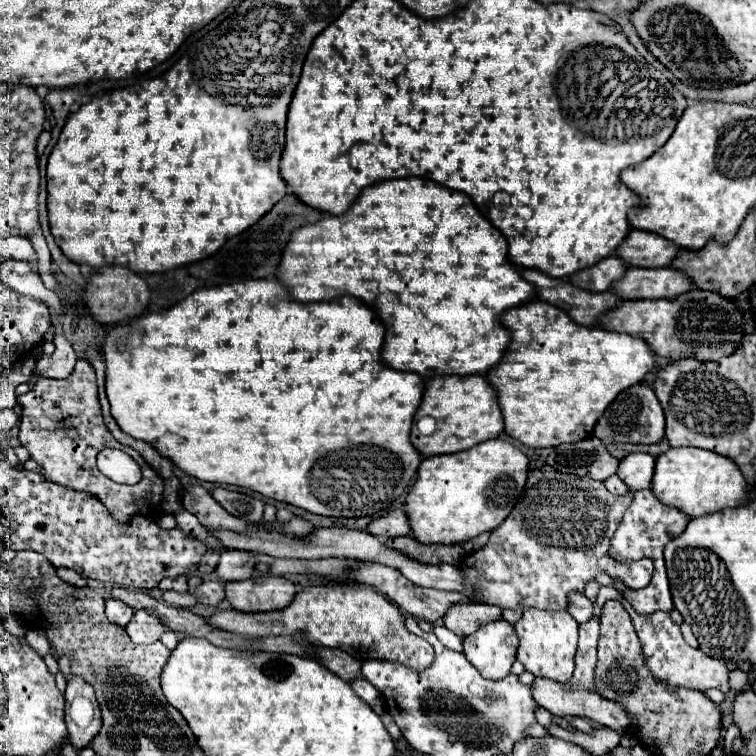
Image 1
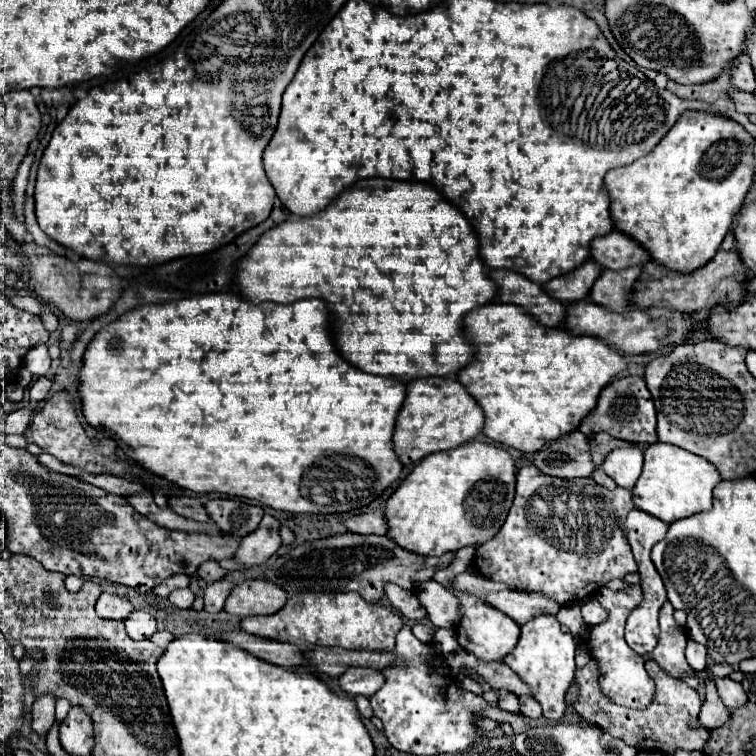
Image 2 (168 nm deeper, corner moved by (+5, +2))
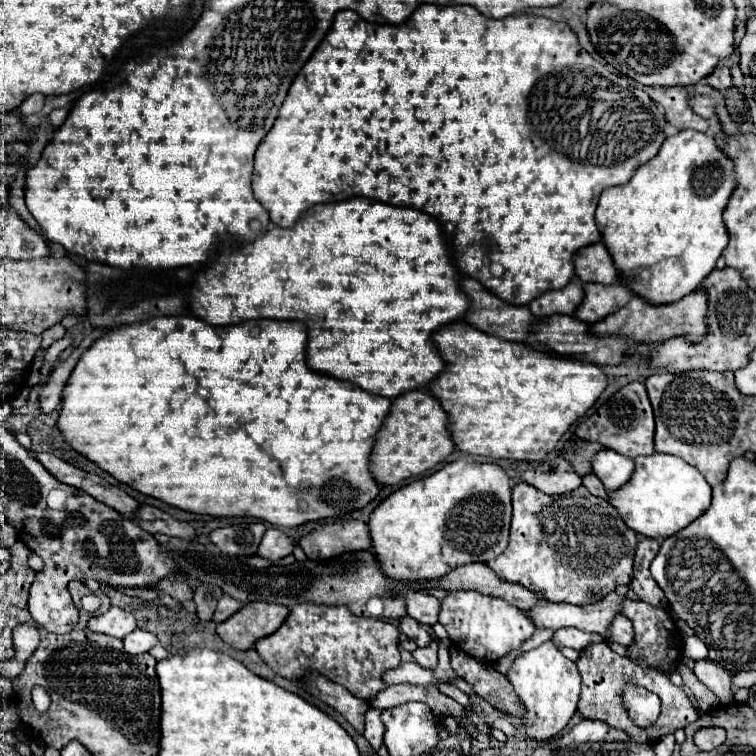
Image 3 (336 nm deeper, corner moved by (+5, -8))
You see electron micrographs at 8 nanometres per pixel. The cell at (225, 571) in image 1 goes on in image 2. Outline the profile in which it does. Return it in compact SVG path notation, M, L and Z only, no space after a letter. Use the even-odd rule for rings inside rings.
M265 515L261 525L259 525L259 529L241 539L239 553L233 559L237 563L245 565L245 567L253 567L253 565L265 563L281 547L279 527L281 527L281 523L275 517Z

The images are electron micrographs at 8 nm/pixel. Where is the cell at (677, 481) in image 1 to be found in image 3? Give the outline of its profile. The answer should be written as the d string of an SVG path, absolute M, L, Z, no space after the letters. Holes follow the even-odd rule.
M653 453L635 459L635 473L627 485L611 493L611 505L619 507L623 521L639 535L653 539L667 539L693 523L711 505L711 485L687 461Z

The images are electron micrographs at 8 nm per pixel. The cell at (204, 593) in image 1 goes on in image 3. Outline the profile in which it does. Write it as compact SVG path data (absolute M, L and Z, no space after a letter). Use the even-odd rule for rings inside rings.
M223 595L223 597L219 599L219 603L217 603L217 609L215 609L213 621L215 621L215 623L225 621L225 619L227 619L227 617L231 617L235 611L239 611L239 609L241 609L241 605L243 605L243 603L239 603L237 599L233 599L231 595Z

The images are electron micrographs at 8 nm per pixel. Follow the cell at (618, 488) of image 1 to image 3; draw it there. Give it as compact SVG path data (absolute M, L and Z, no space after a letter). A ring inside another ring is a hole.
M591 473L591 475L585 475L583 477L583 485L589 489L589 493L591 495L595 495L595 497L601 497L601 499L609 499L609 493L605 491L605 487L603 487L603 483Z

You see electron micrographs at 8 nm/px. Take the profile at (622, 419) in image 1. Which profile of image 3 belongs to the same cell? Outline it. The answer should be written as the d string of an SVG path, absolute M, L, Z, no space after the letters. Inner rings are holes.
M629 383L623 389L619 389L611 399L609 405L607 401L587 419L583 419L577 429L577 437L601 443L607 449L613 449L621 455L627 455L631 459L639 455L651 455L653 449L653 433L655 433L655 419L653 419L653 409L645 391L643 383Z

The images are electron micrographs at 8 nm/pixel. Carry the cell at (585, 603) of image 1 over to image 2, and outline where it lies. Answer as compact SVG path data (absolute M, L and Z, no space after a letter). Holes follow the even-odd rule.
M587 597L587 601L581 601L581 611L587 625L599 625L607 621L607 611L599 605L595 597Z

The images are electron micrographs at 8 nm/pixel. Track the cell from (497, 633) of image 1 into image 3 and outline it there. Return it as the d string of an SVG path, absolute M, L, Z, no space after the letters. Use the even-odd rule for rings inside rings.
M451 591L441 601L439 623L447 629L449 639L467 655L481 663L497 663L501 657L519 649L535 631L531 619L521 609L503 599L481 595L477 591Z

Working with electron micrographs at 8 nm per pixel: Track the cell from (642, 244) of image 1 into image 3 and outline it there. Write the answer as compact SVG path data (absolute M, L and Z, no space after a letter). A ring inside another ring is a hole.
M593 243L593 245L587 245L583 249L579 249L575 253L575 273L581 281L593 281L593 283L603 283L603 285L611 285L611 283L617 283L619 279L619 271L613 267L613 259L607 251L607 247L603 243Z

